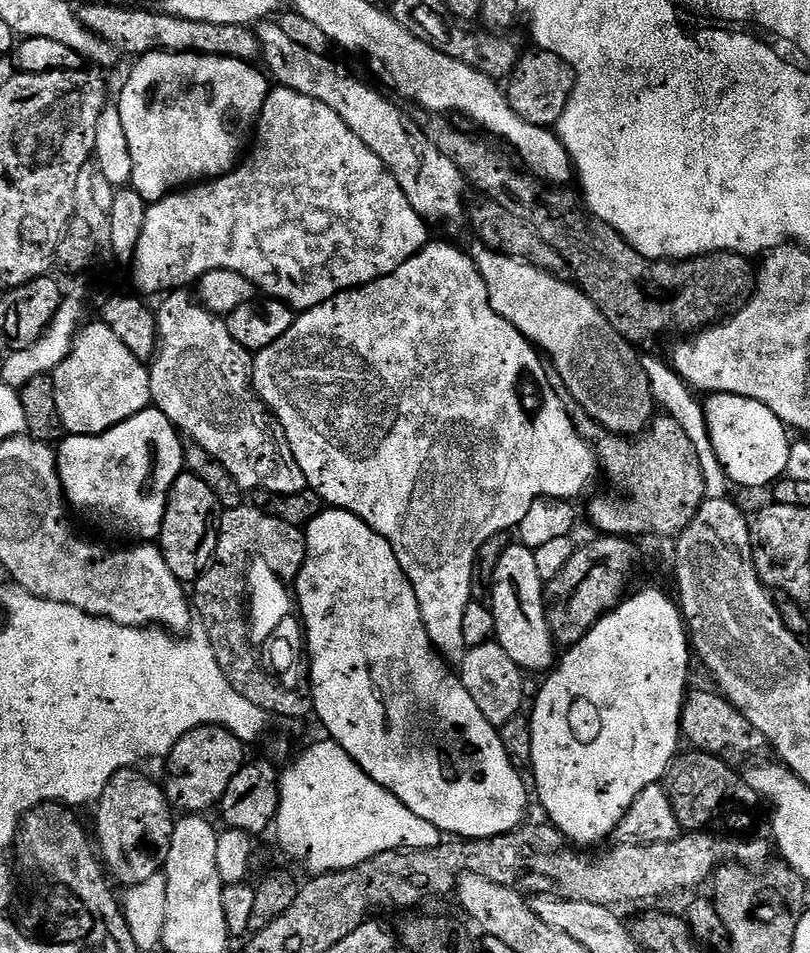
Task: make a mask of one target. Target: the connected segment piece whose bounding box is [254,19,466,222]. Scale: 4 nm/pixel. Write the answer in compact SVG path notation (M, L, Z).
M275 19L262 20L254 28L263 63L268 63L271 79L279 87L306 94L306 98L314 98L330 106L330 110L334 110L334 114L338 114L338 118L342 118L342 122L346 122L346 126L350 126L350 130L354 130L354 134L358 134L358 138L378 154L388 173L396 179L398 186L402 186L402 194L406 194L410 206L414 206L425 221L460 220L463 216L465 219L465 178L458 166L454 166L454 162L450 162L450 158L446 158L430 138L426 138L423 127L417 121L415 124L398 105L391 104L379 87L363 84L338 61L331 60L331 55L308 48L306 43L296 41L282 25L276 23Z

